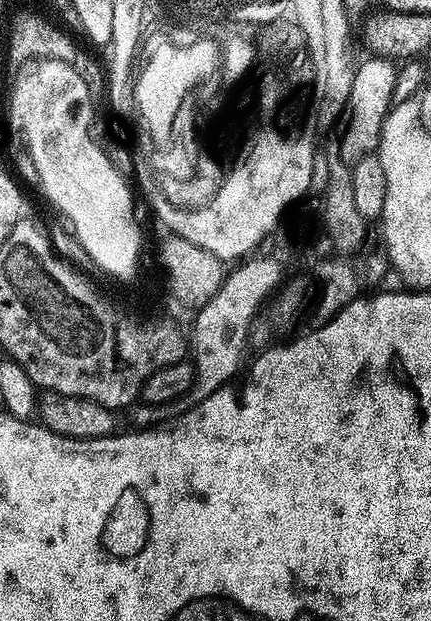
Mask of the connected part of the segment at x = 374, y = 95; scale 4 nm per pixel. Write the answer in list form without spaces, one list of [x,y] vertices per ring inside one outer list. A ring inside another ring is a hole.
[[[383,56],[370,57],[360,67],[346,108],[346,117],[350,120],[346,123],[344,135],[336,151],[337,158],[344,164],[352,166],[361,163],[371,156],[370,153],[375,154],[379,150],[384,118],[393,104],[397,72],[395,62]]]

